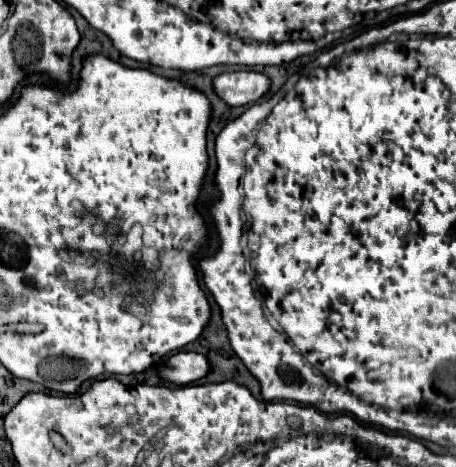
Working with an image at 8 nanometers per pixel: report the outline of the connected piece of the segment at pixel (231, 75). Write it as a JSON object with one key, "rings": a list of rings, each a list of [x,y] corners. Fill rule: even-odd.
{"rings":[[[226,72],[214,78],[216,94],[230,106],[260,100],[270,90],[270,78],[262,72]]]}

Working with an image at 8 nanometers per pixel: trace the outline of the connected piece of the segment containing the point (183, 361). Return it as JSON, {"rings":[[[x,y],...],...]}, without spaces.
{"rings":[[[178,352],[160,366],[160,376],[174,384],[190,384],[210,372],[210,362],[198,352]]]}

